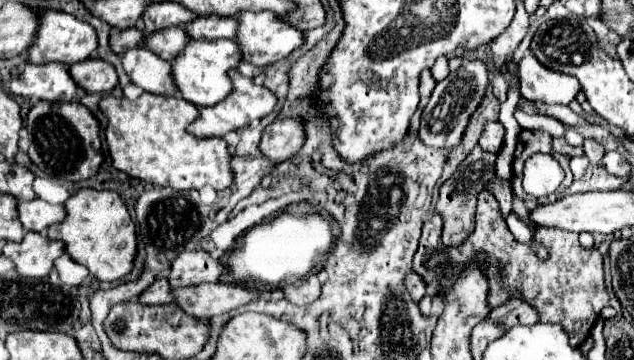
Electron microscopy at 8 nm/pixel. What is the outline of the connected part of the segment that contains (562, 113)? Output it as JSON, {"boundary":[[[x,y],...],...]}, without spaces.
{"boundary":[[[535,104],[537,106],[537,110],[541,112],[541,114],[549,114],[549,116],[553,116],[553,118],[557,118],[557,120],[561,120],[561,122],[565,122],[565,124],[587,124],[581,116],[577,116],[569,106],[545,106],[545,104]]]}

